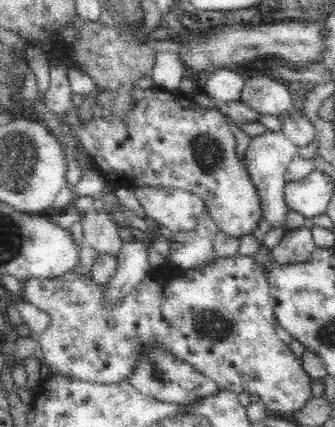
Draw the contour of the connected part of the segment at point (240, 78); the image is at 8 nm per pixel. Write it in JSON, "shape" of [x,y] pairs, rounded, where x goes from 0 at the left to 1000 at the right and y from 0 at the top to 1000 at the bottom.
{"shape":[[[648,159],[606,180],[600,213],[630,232],[666,239],[713,237],[731,201],[731,173],[707,159]]]}

